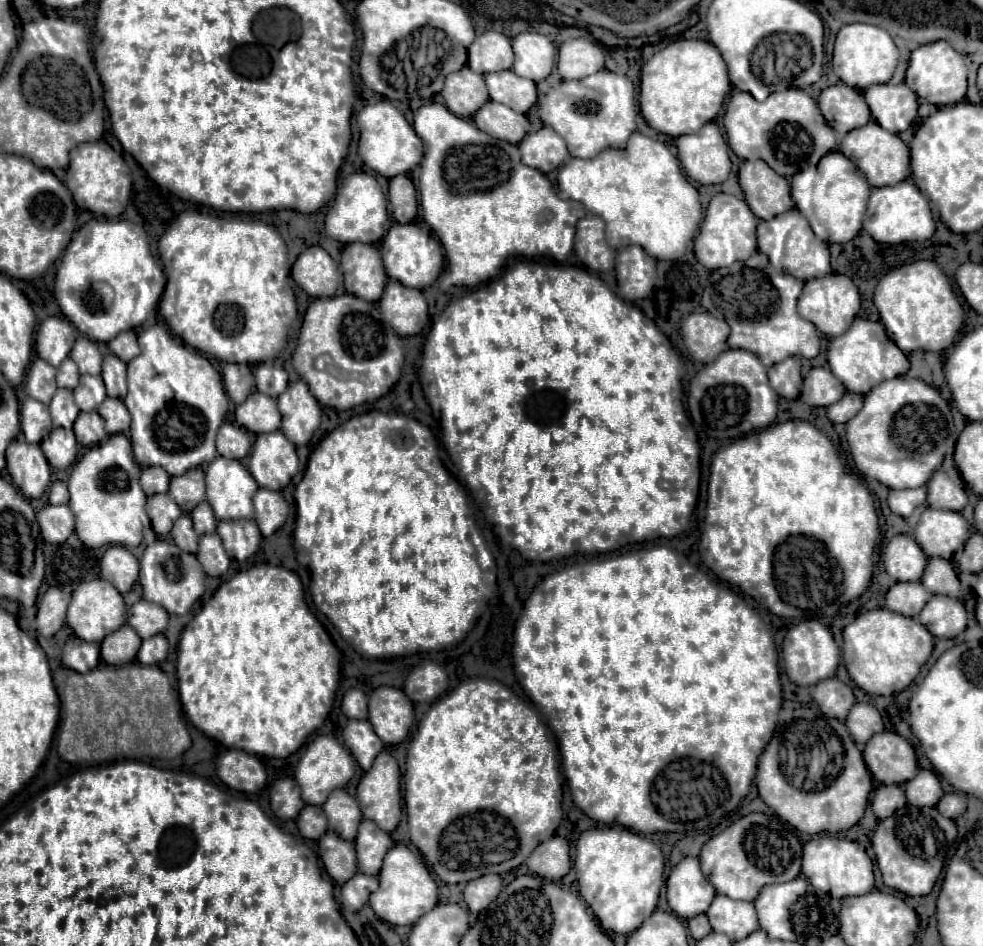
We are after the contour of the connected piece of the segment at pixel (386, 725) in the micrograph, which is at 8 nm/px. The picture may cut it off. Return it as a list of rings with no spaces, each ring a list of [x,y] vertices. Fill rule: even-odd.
[[[377,687],[369,697],[369,721],[383,743],[401,743],[413,725],[413,703],[401,689]]]

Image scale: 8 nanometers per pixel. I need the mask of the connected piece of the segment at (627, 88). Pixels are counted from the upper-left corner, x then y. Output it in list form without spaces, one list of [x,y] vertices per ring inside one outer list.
[[[607,69],[579,81],[559,83],[543,97],[539,111],[541,121],[565,139],[569,155],[581,159],[593,159],[605,149],[623,149],[629,135],[635,131],[637,113],[639,109],[635,105],[635,87],[631,79]]]

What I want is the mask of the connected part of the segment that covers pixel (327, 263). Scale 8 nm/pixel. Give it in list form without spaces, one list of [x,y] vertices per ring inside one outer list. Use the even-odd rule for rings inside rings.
[[[319,245],[305,249],[297,257],[291,277],[309,297],[333,297],[339,283],[337,263]]]

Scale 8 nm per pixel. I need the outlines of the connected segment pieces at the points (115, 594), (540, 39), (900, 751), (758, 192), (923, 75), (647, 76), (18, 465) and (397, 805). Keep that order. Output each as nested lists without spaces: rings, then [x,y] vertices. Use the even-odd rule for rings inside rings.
[[[93,579],[93,581],[81,583],[73,591],[69,611],[67,611],[67,623],[75,631],[75,635],[81,637],[83,641],[101,643],[109,633],[117,631],[125,623],[125,613],[127,611],[125,611],[125,603],[123,603],[121,593],[113,585],[109,585],[109,581]]]
[[[519,33],[513,39],[513,71],[531,81],[545,79],[555,63],[555,45],[541,33]]]
[[[891,731],[873,735],[863,749],[863,757],[873,779],[883,785],[901,785],[919,771],[911,743]]]
[[[743,161],[739,167],[739,183],[747,205],[759,219],[773,219],[793,209],[787,179],[773,173],[765,161]]]
[[[935,41],[917,47],[911,53],[905,85],[917,93],[919,99],[933,103],[937,107],[941,105],[953,105],[965,99],[967,93],[967,73],[965,73],[965,61],[963,55],[959,55],[947,41]]]
[[[675,41],[655,53],[641,71],[641,113],[645,121],[669,137],[679,137],[685,133],[695,133],[701,125],[715,119],[721,111],[731,83],[727,77],[727,67],[711,41]]]
[[[13,441],[7,449],[7,471],[27,497],[41,497],[51,481],[51,467],[39,445]]]
[[[383,751],[377,755],[373,767],[357,783],[357,799],[365,819],[375,821],[381,829],[393,831],[401,819],[401,783],[399,783],[399,765],[391,753]]]

